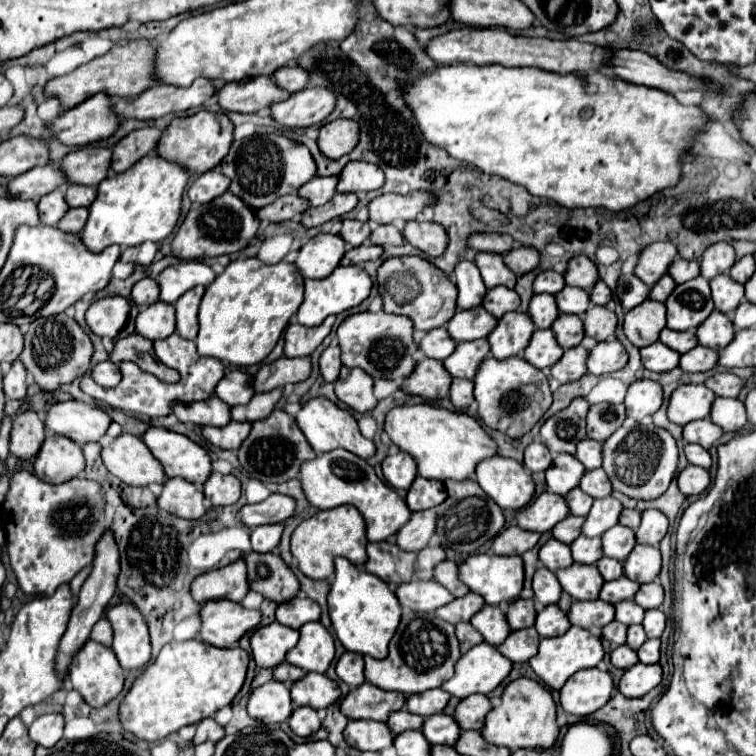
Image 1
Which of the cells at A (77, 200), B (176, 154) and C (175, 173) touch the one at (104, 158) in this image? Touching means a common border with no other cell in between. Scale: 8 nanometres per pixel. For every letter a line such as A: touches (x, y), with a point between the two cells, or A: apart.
A: touches (81, 184)
B: apart
C: touches (102, 180)

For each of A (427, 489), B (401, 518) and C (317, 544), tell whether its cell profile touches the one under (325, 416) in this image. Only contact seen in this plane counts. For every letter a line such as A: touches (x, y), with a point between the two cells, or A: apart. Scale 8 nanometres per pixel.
A: apart
B: touches (346, 450)
C: apart

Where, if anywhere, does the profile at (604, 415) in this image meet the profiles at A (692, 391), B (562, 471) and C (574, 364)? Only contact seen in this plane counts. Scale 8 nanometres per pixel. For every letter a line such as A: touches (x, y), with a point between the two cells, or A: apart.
A: apart
B: apart
C: apart

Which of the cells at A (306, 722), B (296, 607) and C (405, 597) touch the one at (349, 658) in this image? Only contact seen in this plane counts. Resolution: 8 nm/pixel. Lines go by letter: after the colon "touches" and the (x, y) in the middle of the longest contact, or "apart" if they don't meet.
A: apart
B: apart
C: apart

